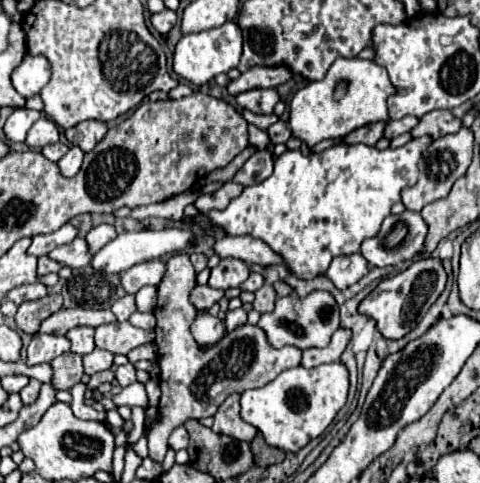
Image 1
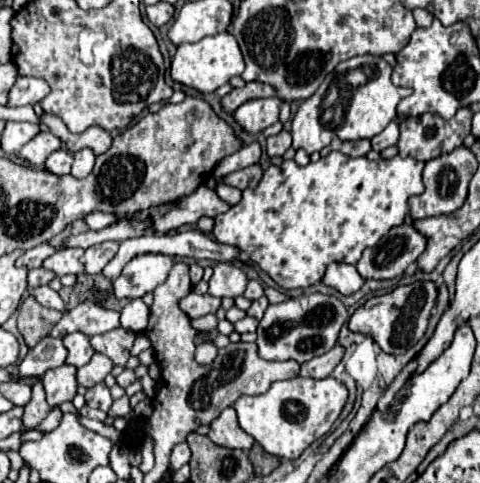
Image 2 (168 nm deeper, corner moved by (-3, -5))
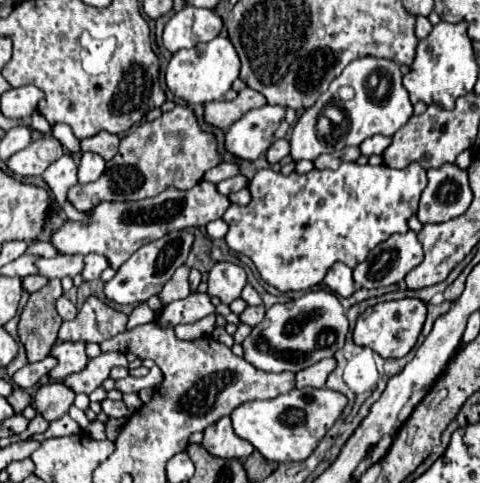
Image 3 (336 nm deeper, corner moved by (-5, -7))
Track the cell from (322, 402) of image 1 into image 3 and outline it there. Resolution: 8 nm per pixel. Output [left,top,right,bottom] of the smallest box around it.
[233,388,347,462]

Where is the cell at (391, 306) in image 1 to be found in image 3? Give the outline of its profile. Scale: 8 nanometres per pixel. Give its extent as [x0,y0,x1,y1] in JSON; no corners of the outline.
[353,298,427,358]

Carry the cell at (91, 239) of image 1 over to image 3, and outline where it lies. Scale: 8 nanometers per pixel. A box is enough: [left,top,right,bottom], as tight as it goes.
[81,254,109,280]

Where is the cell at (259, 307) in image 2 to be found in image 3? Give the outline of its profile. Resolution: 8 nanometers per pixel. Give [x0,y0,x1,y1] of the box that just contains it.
[239,306,265,326]

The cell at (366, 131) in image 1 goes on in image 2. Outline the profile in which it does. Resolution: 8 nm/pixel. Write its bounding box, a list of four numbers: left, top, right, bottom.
[321,138,371,158]

